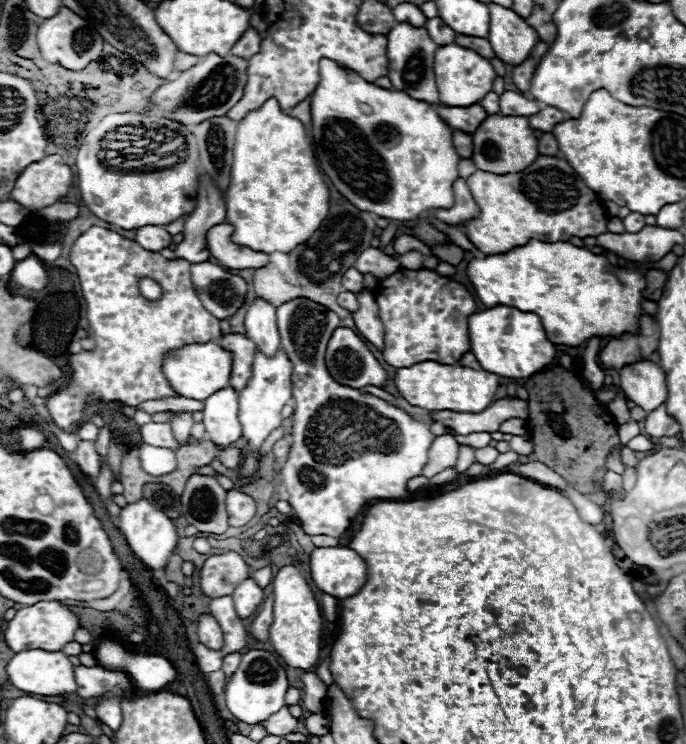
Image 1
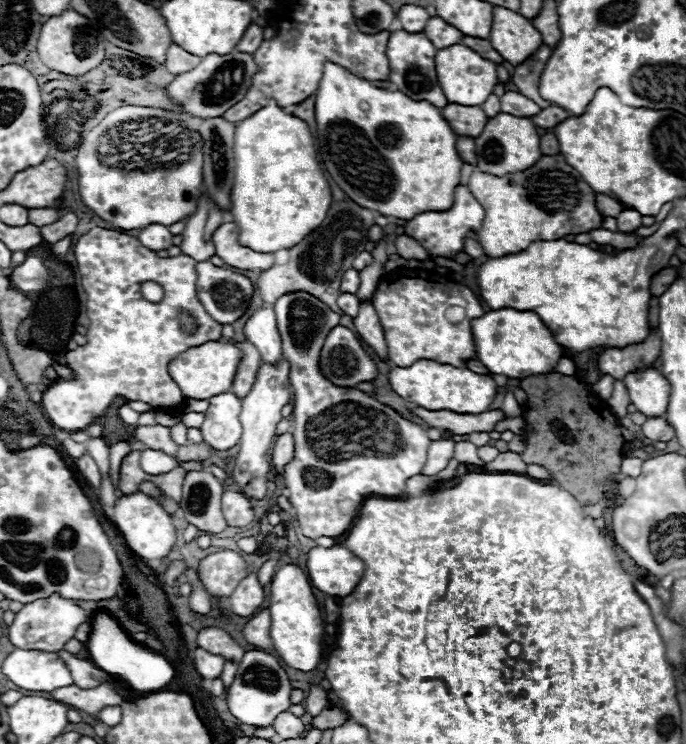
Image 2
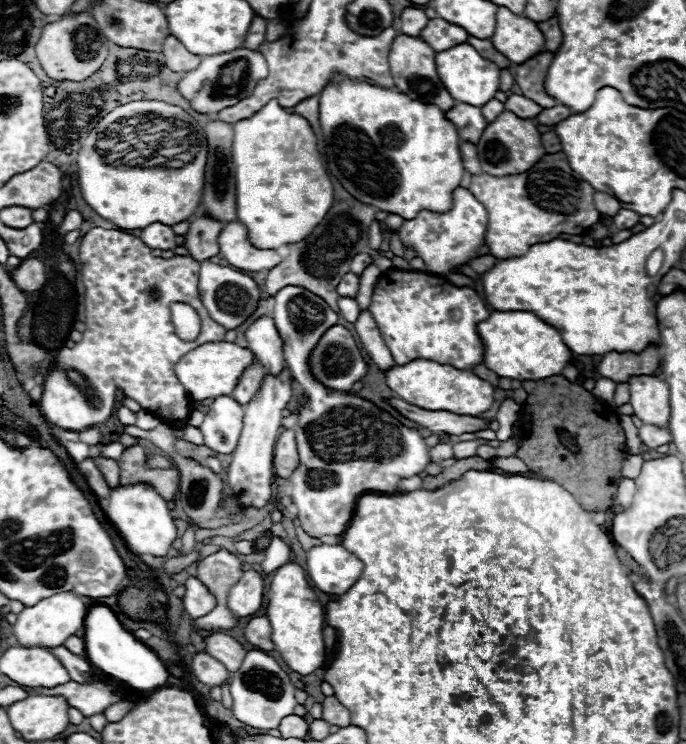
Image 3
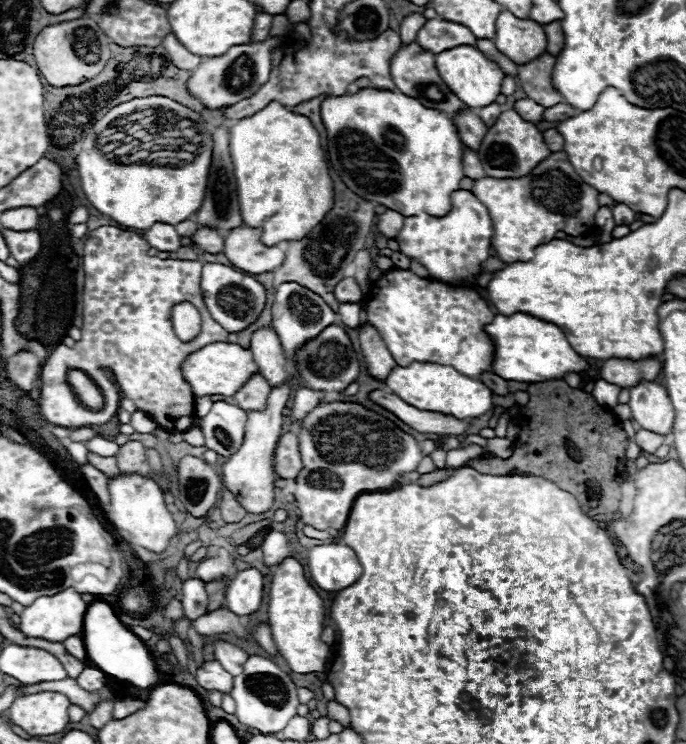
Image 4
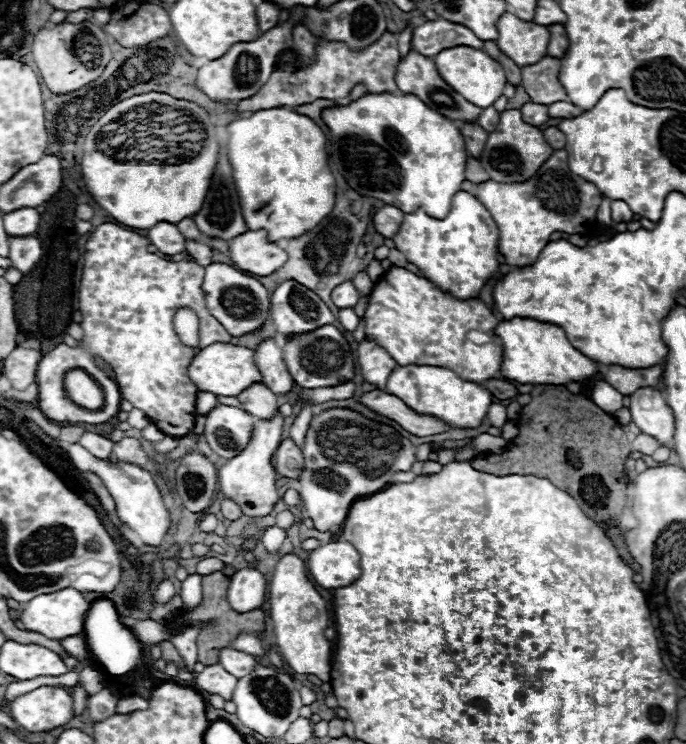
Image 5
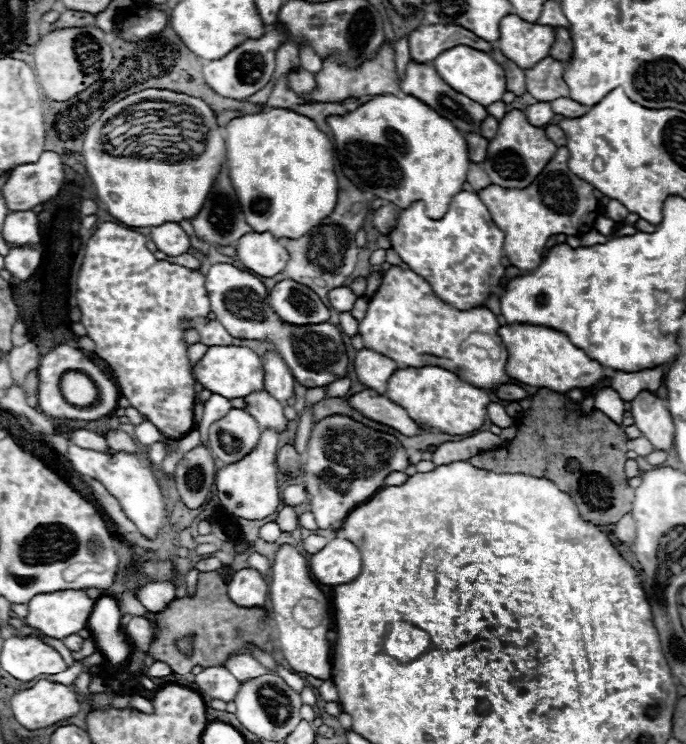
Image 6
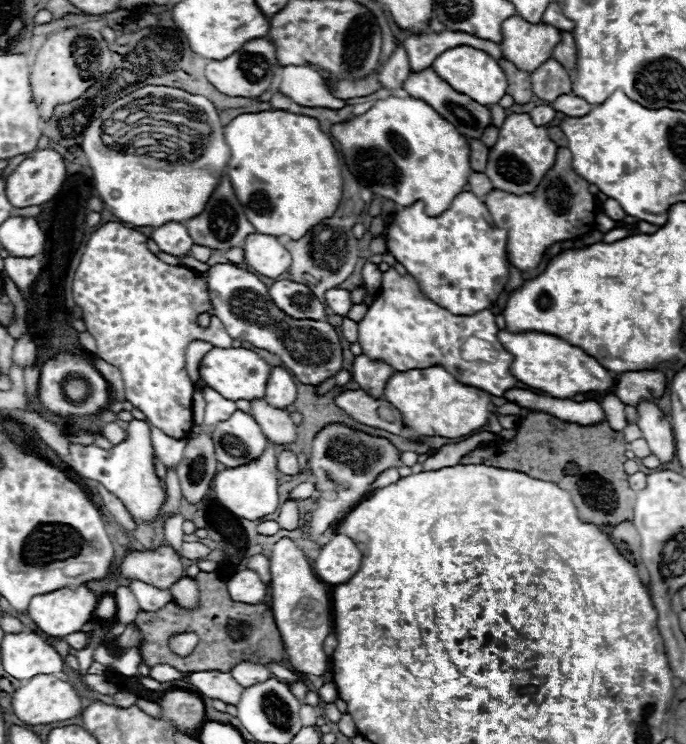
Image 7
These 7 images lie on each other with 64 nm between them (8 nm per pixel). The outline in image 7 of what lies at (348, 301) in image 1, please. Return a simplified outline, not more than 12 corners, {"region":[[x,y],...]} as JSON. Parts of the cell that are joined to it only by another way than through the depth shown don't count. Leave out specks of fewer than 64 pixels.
{"region":[[348,316],[342,320],[342,334],[356,342],[358,324]]}

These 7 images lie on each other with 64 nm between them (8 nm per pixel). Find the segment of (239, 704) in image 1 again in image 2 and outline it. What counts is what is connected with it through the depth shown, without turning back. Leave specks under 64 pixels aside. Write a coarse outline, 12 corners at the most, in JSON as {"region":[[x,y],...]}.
{"region":[[264,650],[240,660],[226,702],[240,724],[270,726],[292,706],[288,674]]}

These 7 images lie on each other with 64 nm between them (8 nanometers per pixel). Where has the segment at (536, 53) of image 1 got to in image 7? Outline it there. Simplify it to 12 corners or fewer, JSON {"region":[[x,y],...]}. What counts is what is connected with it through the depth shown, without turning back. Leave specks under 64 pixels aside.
{"region":[[554,58],[530,72],[534,96],[570,94],[568,72]]}

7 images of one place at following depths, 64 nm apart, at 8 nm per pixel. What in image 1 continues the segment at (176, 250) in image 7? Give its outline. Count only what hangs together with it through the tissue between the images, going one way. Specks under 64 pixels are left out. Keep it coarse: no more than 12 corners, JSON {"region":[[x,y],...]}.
{"region":[[144,226],[134,238],[144,250],[160,252],[172,236],[162,226]]}

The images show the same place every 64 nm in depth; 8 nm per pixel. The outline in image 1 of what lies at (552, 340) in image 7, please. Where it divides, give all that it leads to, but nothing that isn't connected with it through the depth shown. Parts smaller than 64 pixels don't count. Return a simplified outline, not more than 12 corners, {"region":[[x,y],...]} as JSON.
{"region":[[512,306],[468,318],[480,366],[506,378],[548,368],[540,318]]}

